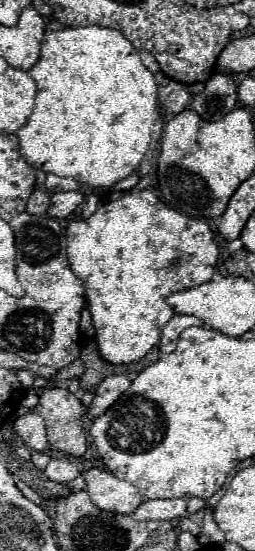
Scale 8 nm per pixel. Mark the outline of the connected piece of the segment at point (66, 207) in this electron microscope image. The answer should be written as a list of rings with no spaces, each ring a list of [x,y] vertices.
[[[55,192],[51,198],[53,204],[51,204],[49,214],[55,218],[67,218],[79,208],[83,200],[85,200],[85,194],[81,192]]]

